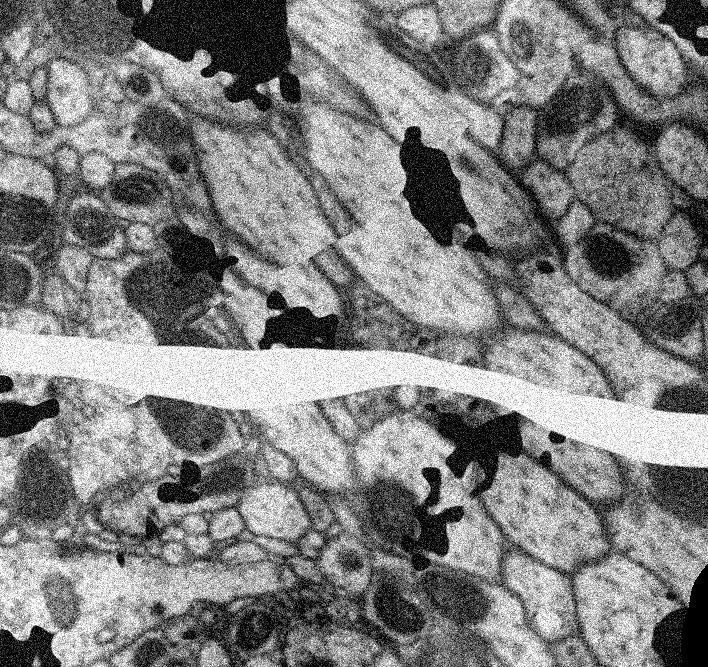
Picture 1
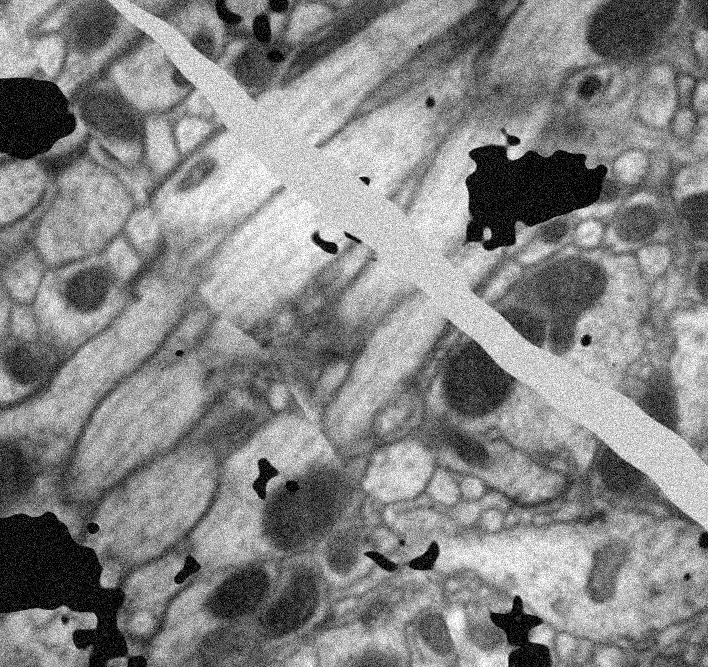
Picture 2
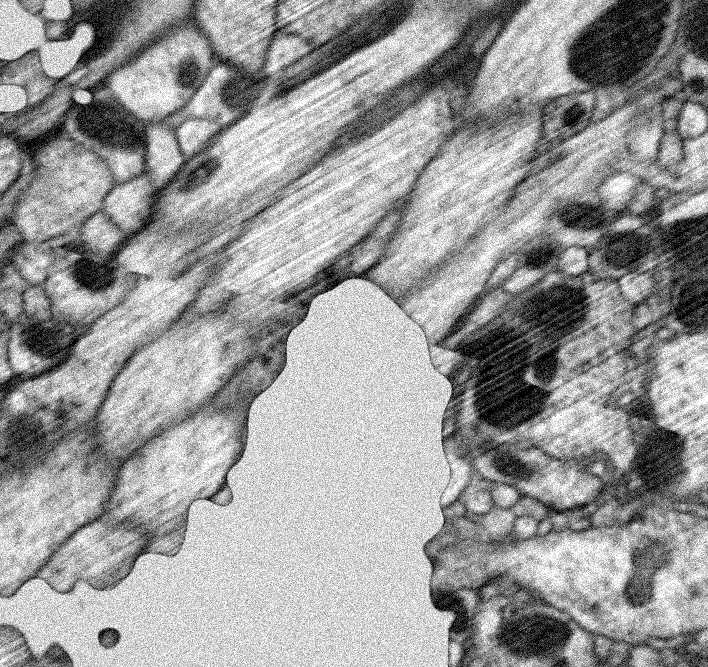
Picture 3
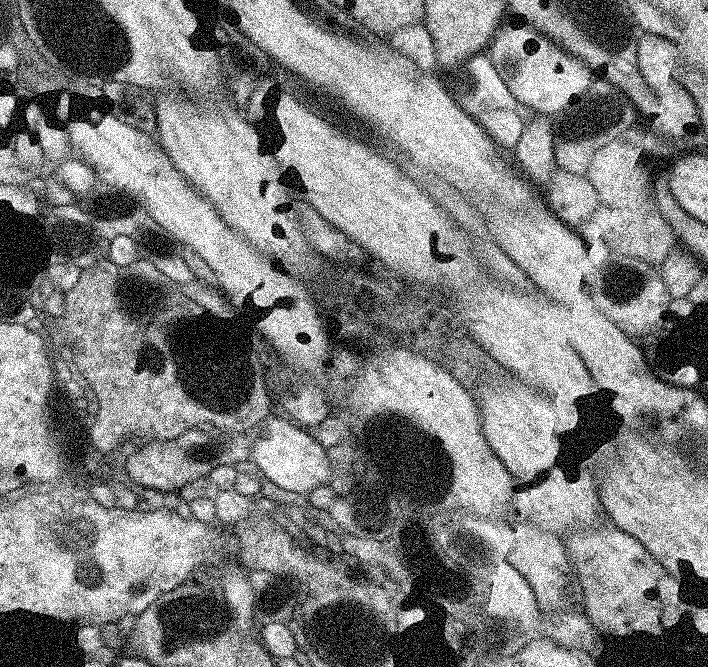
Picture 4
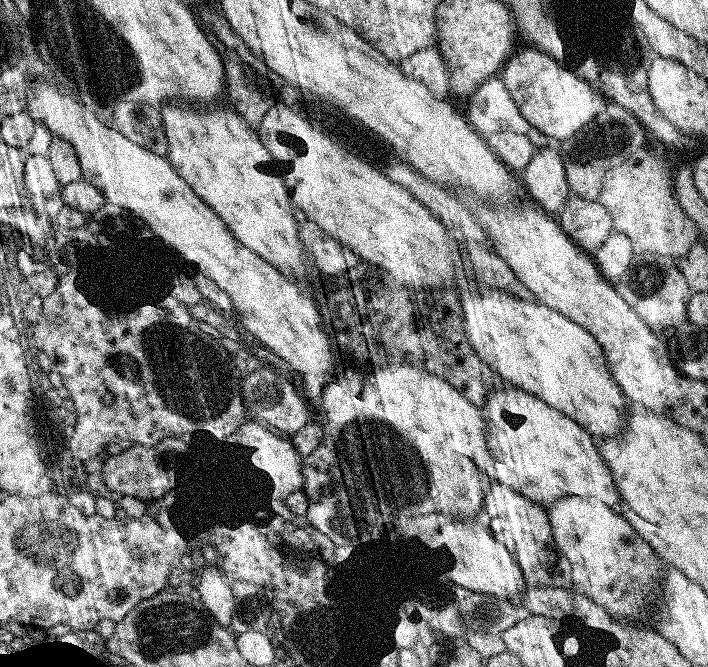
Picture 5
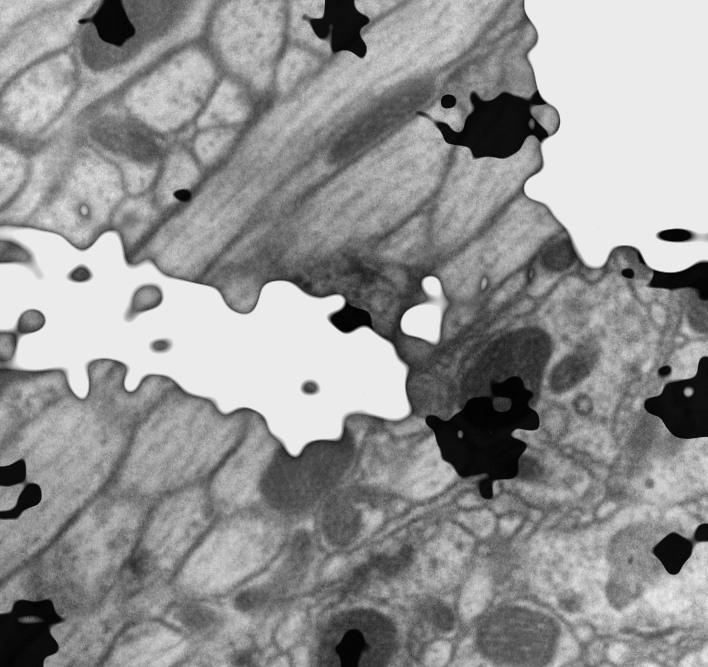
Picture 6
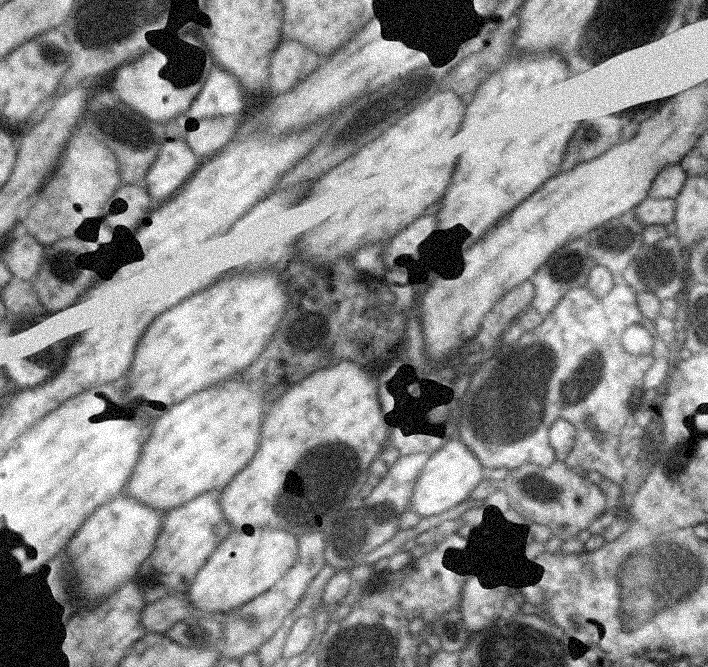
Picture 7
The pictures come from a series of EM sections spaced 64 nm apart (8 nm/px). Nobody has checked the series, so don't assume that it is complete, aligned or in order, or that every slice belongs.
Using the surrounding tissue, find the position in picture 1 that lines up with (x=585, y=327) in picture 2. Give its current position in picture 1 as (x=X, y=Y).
(x=142, y=328)

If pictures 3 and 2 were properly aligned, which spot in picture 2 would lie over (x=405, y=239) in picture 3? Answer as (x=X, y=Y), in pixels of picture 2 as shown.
(x=424, y=209)

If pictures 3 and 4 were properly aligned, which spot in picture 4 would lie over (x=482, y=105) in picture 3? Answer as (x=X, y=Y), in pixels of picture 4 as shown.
(x=217, y=95)

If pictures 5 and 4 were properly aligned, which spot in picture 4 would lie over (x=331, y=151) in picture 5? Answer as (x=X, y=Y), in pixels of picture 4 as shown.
(x=321, y=130)

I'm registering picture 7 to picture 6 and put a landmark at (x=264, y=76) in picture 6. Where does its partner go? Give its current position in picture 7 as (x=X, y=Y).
(x=260, y=67)

